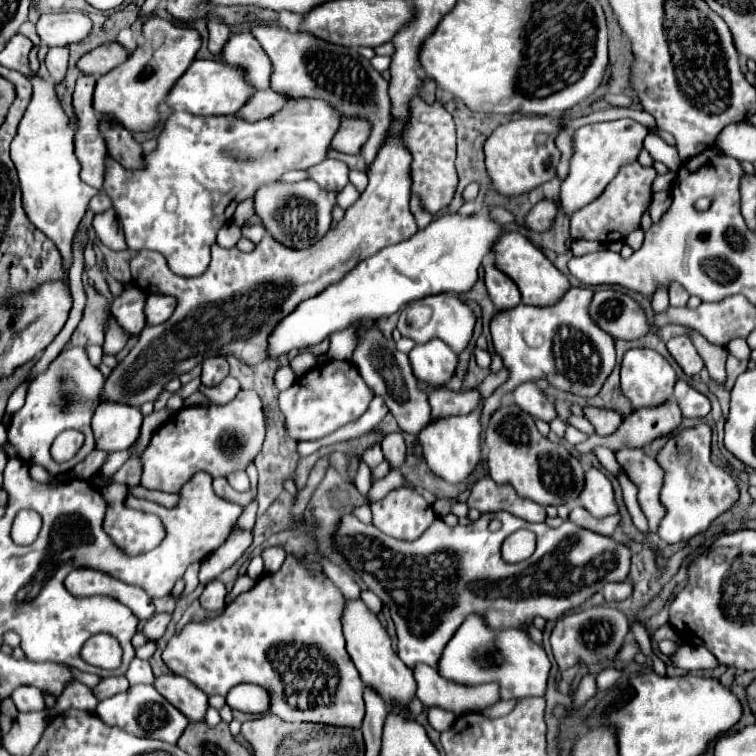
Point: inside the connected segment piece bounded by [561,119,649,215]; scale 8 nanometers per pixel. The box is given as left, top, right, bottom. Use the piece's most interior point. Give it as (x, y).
(601, 149)

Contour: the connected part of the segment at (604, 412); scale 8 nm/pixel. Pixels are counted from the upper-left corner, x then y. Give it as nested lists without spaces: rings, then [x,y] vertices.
[[[583,407],[583,413],[591,421],[591,425],[595,427],[595,433],[599,437],[607,437],[607,435],[615,433],[619,429],[619,425],[623,423],[623,415],[619,415],[619,411],[615,411],[615,409]]]

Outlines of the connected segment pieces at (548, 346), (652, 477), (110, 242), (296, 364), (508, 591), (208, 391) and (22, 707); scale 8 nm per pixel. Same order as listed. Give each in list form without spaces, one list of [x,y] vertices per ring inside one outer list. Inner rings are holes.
[[[571,287],[565,297],[551,307],[529,307],[521,303],[519,307],[503,309],[493,315],[493,347],[509,369],[509,381],[484,400],[481,417],[484,424],[493,412],[506,403],[505,399],[511,391],[525,381],[549,379],[553,387],[581,397],[595,397],[599,393],[615,367],[615,347],[613,337],[587,315],[593,293],[595,289],[589,287]]]
[[[621,447],[619,451],[615,451],[615,457],[639,491],[637,501],[643,515],[647,517],[649,529],[657,533],[659,521],[665,513],[663,505],[659,503],[659,489],[663,483],[661,467],[641,447]]]
[[[109,209],[101,215],[95,215],[93,227],[97,231],[97,237],[109,249],[113,249],[113,251],[125,251],[127,249],[127,243],[123,239],[123,227],[119,227],[119,219],[117,219],[113,209]]]
[[[309,351],[299,353],[297,357],[293,357],[293,359],[291,359],[291,367],[295,369],[295,373],[297,373],[297,375],[303,375],[303,373],[311,371],[315,365],[317,365],[317,357],[315,357],[313,353],[309,353]]]
[[[505,511],[485,513],[475,523],[457,523],[453,527],[445,525],[441,519],[435,519],[435,523],[415,541],[393,539],[373,525],[361,523],[355,515],[345,515],[335,539],[343,555],[349,559],[351,567],[365,581],[367,589],[371,589],[385,605],[389,605],[391,619],[397,627],[399,637],[399,657],[407,667],[413,667],[415,663],[437,667],[445,643],[469,613],[483,615],[491,629],[523,629],[523,625],[531,623],[537,615],[547,621],[557,621],[561,615],[581,605],[593,593],[601,591],[607,581],[625,581],[631,569],[631,549],[611,537],[587,531],[585,527],[579,527],[571,521],[563,521],[561,527],[551,529],[545,523],[527,523]],[[517,529],[533,531],[537,535],[537,549],[525,561],[505,563],[501,559],[501,545]]]
[[[225,377],[223,383],[219,383],[219,385],[215,385],[215,387],[205,387],[205,385],[201,385],[199,391],[201,391],[211,403],[219,403],[219,405],[221,405],[221,403],[229,403],[229,401],[237,395],[239,383],[237,383],[235,377]]]
[[[19,687],[13,693],[13,701],[19,711],[43,711],[45,709],[45,699],[35,687]]]

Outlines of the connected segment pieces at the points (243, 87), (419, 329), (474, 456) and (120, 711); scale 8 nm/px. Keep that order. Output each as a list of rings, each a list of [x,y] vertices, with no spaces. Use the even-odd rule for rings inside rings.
[[[195,59],[167,95],[167,105],[185,105],[193,115],[233,115],[253,93],[255,89],[247,83],[243,69],[223,63],[221,59]]]
[[[439,293],[439,295],[423,297],[419,301],[409,303],[401,311],[401,317],[399,317],[399,323],[397,323],[397,329],[401,331],[403,337],[413,339],[415,343],[427,343],[429,339],[437,337],[437,339],[443,339],[455,353],[459,353],[459,351],[463,351],[467,347],[467,343],[469,343],[469,339],[473,335],[473,327],[475,327],[475,315],[473,315],[473,311],[467,307],[465,301],[461,301],[453,293]],[[423,307],[429,307],[431,309],[431,317],[427,319],[425,325],[423,325],[423,321],[415,321],[415,317],[413,317]]]
[[[473,411],[471,415],[463,415],[463,417],[453,415],[447,419],[435,419],[419,433],[423,457],[435,475],[443,477],[449,483],[461,483],[473,473],[473,469],[481,461],[481,447],[479,447],[481,423],[479,423],[479,417],[481,417],[481,411]]]
[[[135,685],[129,687],[125,693],[99,701],[95,715],[99,715],[103,723],[121,727],[135,737],[161,739],[167,743],[177,743],[177,739],[181,737],[181,733],[189,723],[189,719],[181,711],[175,711],[175,707],[171,707],[171,703],[167,703],[167,699],[163,699],[163,695],[159,695],[159,691],[155,691],[153,685]]]

